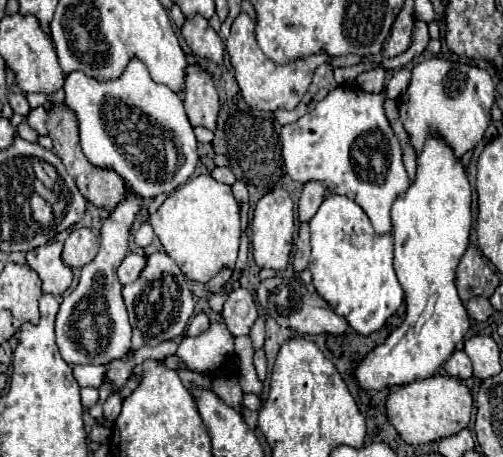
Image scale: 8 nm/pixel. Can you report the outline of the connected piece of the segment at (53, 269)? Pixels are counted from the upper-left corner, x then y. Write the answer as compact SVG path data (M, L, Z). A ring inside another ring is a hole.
M62 242L38 246L26 254L26 264L38 272L42 292L60 298L72 284L72 268L62 262Z

